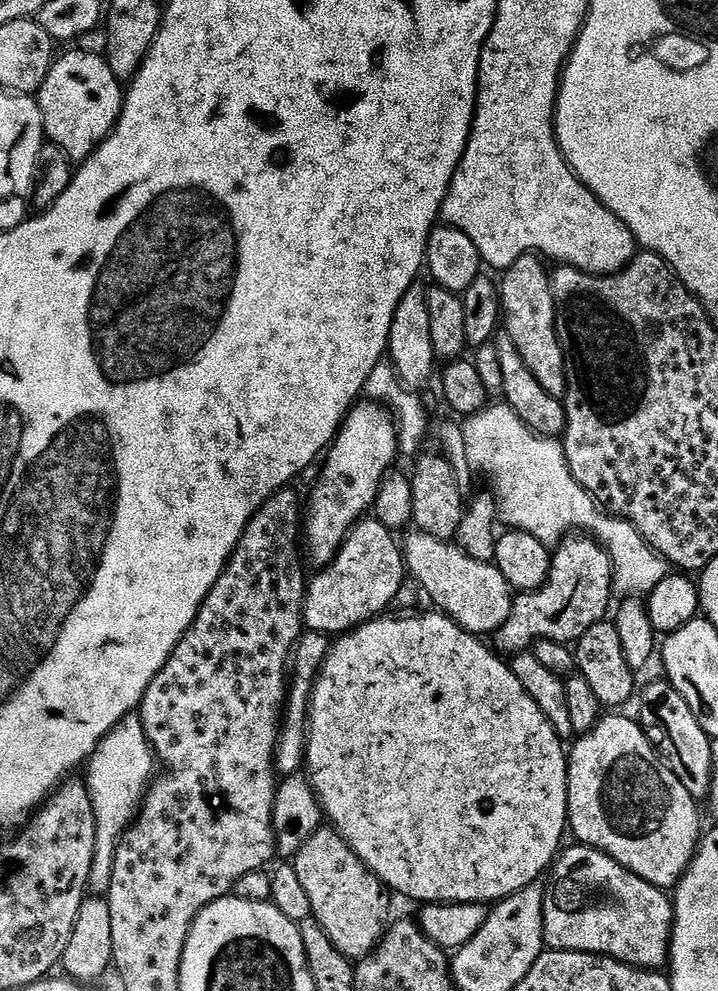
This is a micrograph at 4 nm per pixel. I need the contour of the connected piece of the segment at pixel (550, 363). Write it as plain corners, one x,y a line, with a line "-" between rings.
532,254
513,259
511,266
503,269
500,280
500,308
504,311
503,331
514,342
522,362
538,378
539,384
548,392
560,394
565,391
564,355
556,327
556,302
552,294
549,273

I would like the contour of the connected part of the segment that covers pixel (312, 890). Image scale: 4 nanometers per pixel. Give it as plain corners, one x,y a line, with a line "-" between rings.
321,826
296,852
294,867
309,899
311,916
334,942
334,946
353,962
359,962
376,948
386,931
384,924
385,885
354,855
339,832

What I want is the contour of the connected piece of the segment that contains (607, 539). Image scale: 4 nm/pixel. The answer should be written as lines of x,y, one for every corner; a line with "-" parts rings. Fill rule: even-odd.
497,402
493,408
488,406
469,415
463,421
462,429
464,446
468,455
475,463
477,460
488,471
488,476
492,479
491,491
494,493
499,507
503,511
504,508
508,511
508,520
512,523
509,525
529,532
531,536
549,538
548,536
554,535
559,528
564,528
567,524
578,524
582,527
579,529
587,530
595,539
599,540
609,556
612,557
612,590
616,594
621,592
619,595
624,598
647,593
657,581
666,575
665,557
644,539
644,535
635,528
631,520
620,514
603,516
600,513
601,505
593,500
592,495
574,478
574,474
564,457
563,443
556,441
555,444
552,441
555,439
551,435
533,432
526,426
526,422
522,422
522,418
518,418
518,414
514,414
514,410
503,402

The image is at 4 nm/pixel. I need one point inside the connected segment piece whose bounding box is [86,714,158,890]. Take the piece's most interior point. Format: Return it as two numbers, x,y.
120,768

